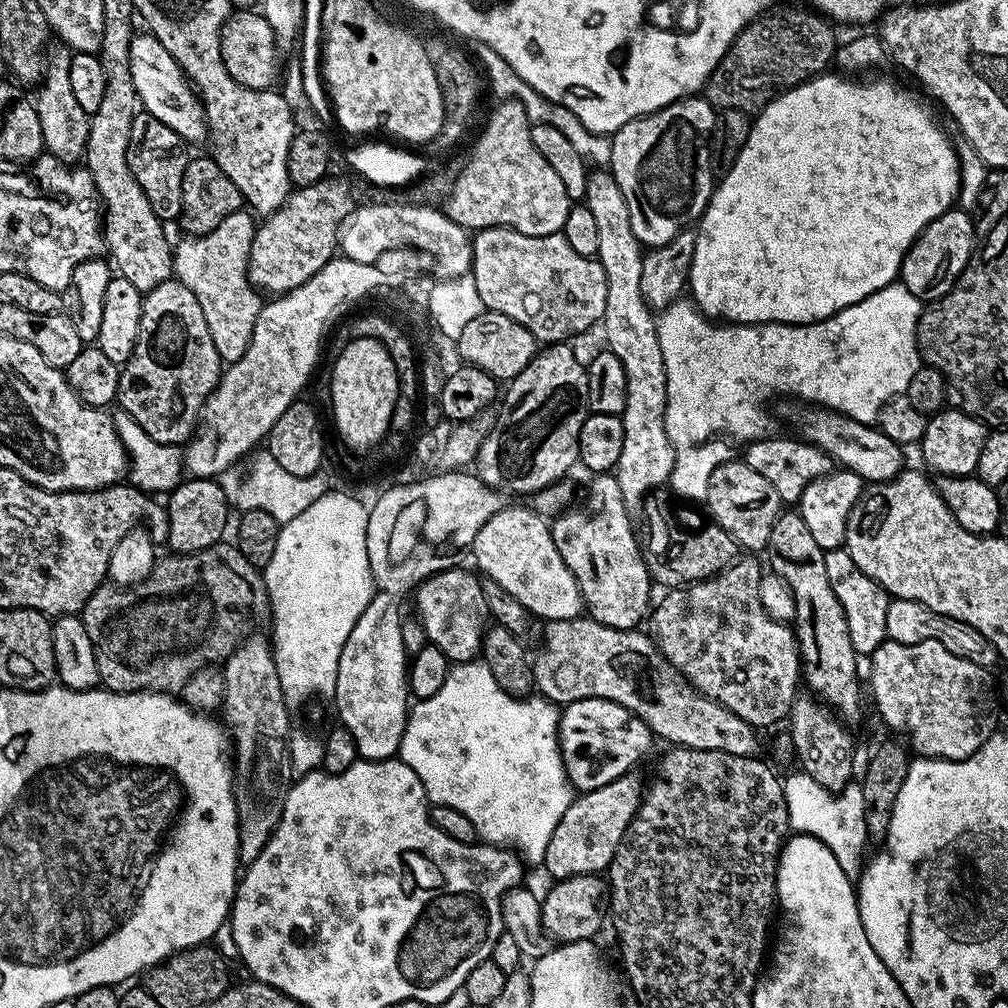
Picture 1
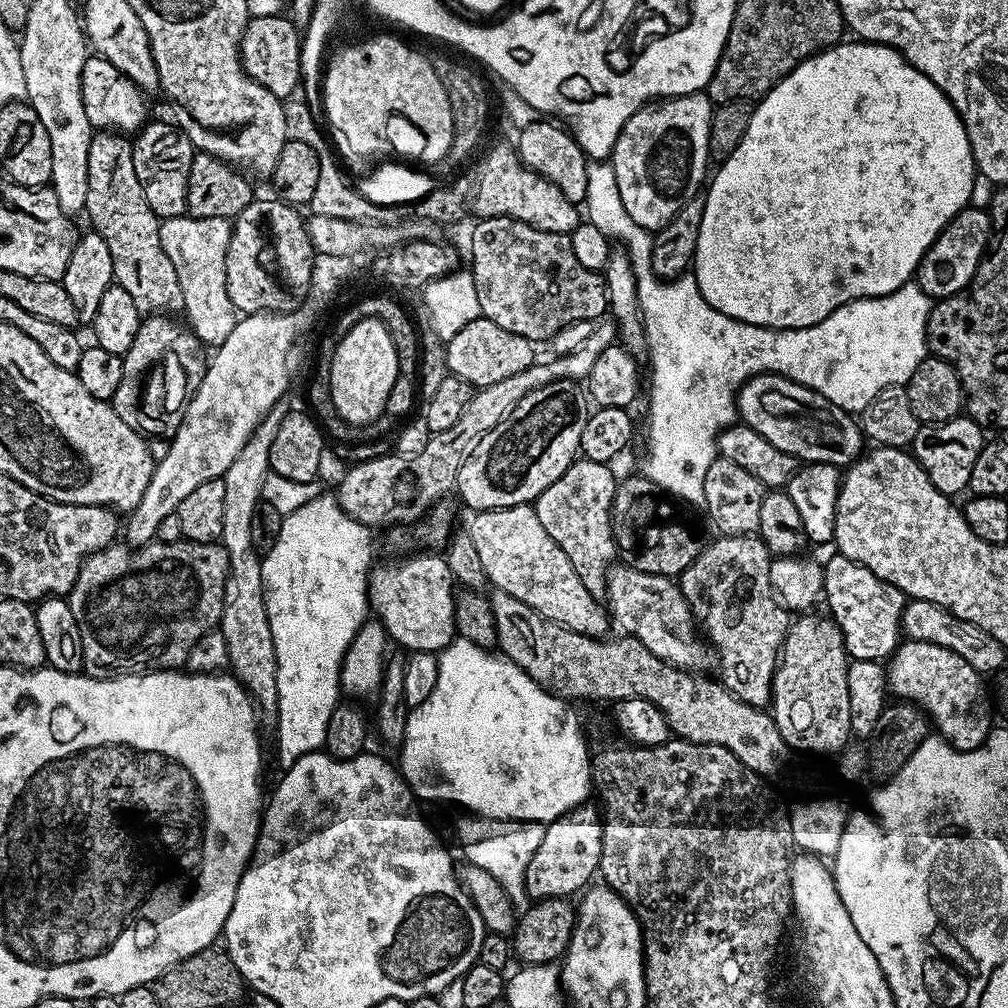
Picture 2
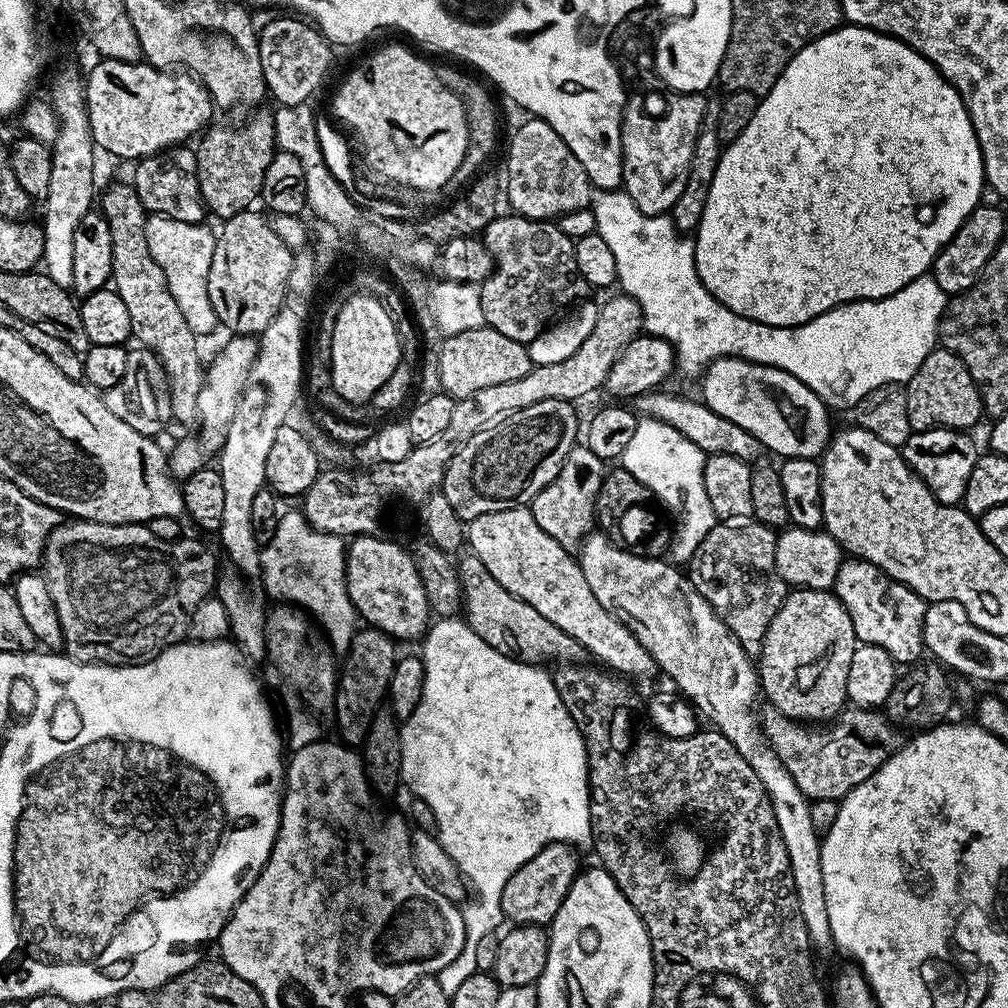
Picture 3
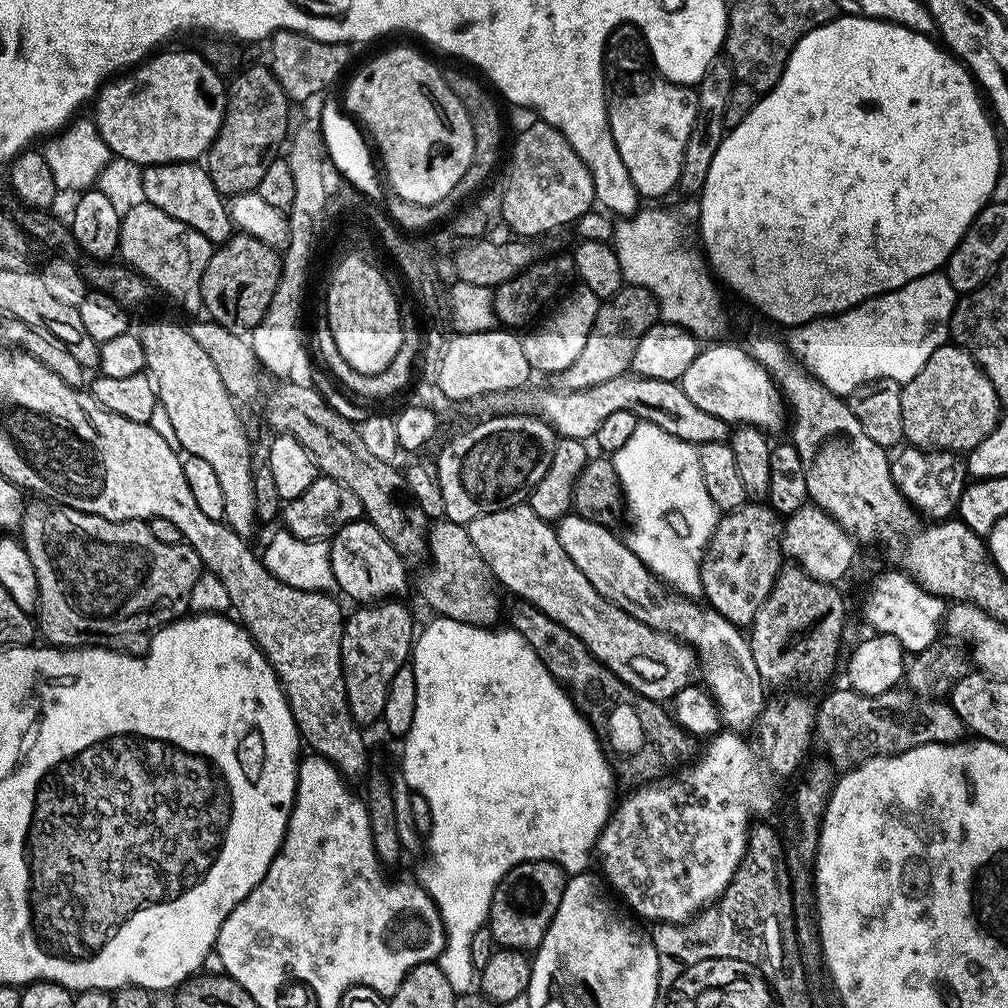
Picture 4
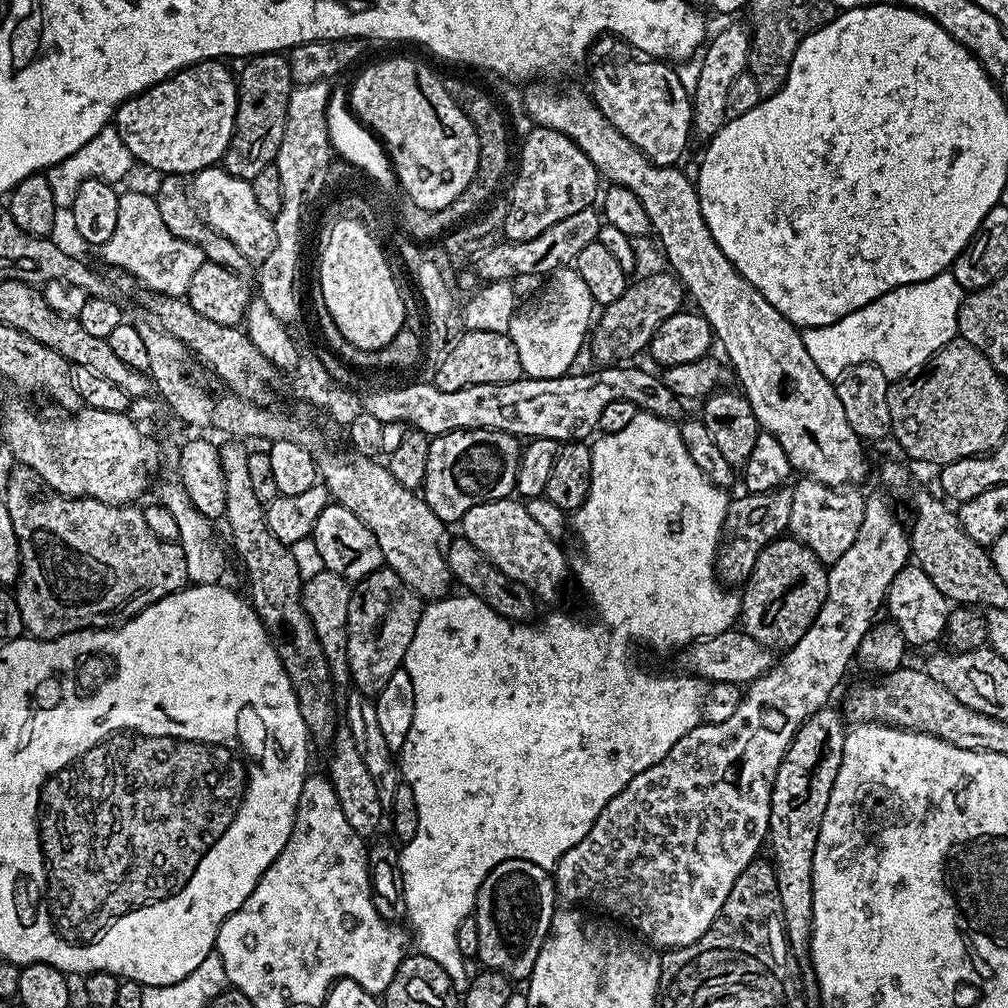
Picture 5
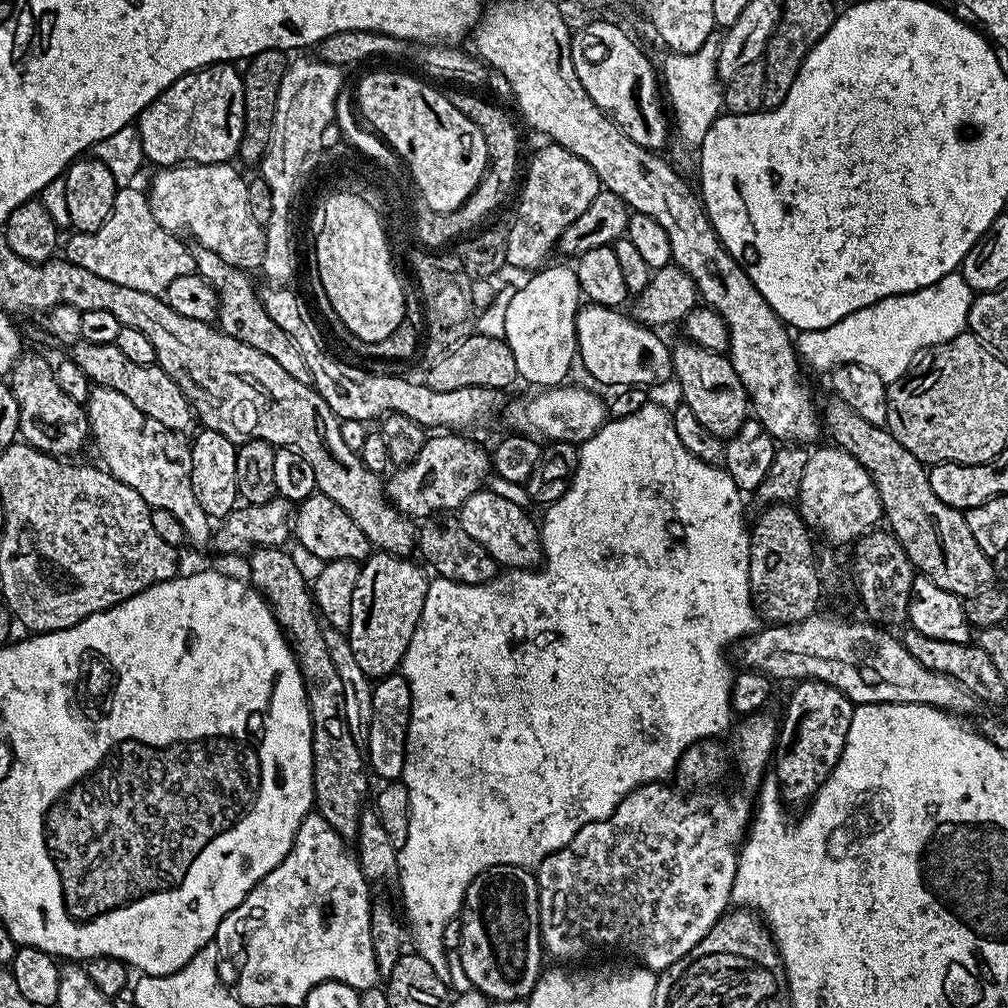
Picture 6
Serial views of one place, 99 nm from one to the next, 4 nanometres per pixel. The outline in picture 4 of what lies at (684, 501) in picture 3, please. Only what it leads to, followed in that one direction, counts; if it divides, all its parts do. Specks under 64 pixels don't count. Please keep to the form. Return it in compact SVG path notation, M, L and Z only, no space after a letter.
M640 422L626 446L610 456L632 519L626 535L628 549L665 585L689 598L701 595L700 563L718 519L702 483L696 449L697 445L674 438L658 426Z

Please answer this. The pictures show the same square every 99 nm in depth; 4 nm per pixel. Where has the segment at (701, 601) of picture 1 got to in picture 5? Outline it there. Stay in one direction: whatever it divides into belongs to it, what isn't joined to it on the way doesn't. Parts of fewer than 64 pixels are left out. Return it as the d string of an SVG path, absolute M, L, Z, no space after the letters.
M781 486L774 492L748 492L737 498L729 499L728 509L726 510L726 518L724 519L724 530L722 533L723 543L721 543L717 553L716 553L716 575L725 585L736 586L732 584L740 584L739 586L747 585L749 578L752 576L752 571L756 565L756 560L760 556L760 551L762 551L771 540L778 540L781 536L785 535L789 531L788 523L790 522L790 506L792 505L792 493L787 487Z

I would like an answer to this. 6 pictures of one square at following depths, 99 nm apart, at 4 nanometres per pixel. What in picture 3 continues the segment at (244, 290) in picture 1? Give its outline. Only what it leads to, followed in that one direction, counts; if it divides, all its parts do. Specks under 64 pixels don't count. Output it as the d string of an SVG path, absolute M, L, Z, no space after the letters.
M148 216L146 222L146 242L150 246L150 254L154 254L154 262L162 266L166 274L166 282L170 286L170 294L174 294L174 302L178 302L178 310L182 310L182 318L186 318L186 326L204 338L207 332L218 328L216 311L210 304L210 262L216 249L215 231L207 228L207 223L191 224L178 222L169 216Z

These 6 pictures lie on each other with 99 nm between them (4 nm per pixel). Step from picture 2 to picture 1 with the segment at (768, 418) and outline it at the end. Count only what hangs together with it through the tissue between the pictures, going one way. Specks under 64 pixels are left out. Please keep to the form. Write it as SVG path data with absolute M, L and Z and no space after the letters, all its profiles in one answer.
M782 400L778 403L780 404L776 408L777 414L782 418L788 418L793 429L790 430L795 435L806 440L809 444L817 445L828 456L831 456L835 463L847 471L858 474L865 482L870 484L884 483L899 476L903 471L905 467L903 447L882 434L877 427L858 423L857 420L850 419L849 416L844 416L832 409L805 406L788 400Z

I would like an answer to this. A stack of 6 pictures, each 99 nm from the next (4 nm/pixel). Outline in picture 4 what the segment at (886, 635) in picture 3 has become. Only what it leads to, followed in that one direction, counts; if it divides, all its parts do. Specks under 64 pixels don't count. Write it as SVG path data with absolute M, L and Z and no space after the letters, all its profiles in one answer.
M880 572L872 580L864 596L864 620L873 633L898 638L905 653L915 654L926 650L926 646L937 643L941 635L946 604L939 596L927 592L907 572Z

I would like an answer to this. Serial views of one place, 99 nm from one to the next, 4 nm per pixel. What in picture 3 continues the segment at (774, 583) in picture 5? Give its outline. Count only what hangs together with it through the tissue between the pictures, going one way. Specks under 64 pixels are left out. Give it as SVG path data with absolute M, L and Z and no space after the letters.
M797 588L789 591L788 597L782 602L782 606L778 610L778 614L774 614L774 618L766 630L766 638L760 647L758 675L760 677L760 691L763 699L768 699L767 703L771 707L778 709L782 714L786 714L791 720L799 720L801 722L831 722L835 720L837 714L844 711L849 703L847 678L849 677L850 660L854 655L857 645L858 641L854 634L854 622L850 622L850 614L846 610L846 606L842 606L842 602L837 598L835 591L814 590L813 588Z

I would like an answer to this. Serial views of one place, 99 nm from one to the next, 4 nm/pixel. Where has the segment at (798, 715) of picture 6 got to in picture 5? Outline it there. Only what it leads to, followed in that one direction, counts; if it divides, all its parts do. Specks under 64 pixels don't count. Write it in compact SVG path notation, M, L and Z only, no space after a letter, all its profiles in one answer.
M834 708L818 710L798 730L778 768L770 798L767 843L770 848L772 844L776 855L774 867L784 911L784 932L788 935L788 951L797 965L807 965L810 960L812 859L822 830L822 818L826 818L826 806L830 806L830 790L834 790L834 778L838 778L844 757L846 721Z

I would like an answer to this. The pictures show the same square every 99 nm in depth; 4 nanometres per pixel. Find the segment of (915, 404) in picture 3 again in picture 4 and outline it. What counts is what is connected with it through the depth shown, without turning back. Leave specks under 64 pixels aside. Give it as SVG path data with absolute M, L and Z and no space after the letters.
M955 342L934 350L926 358L926 366L902 385L900 393L904 439L916 448L967 454L998 427L1002 415L990 378L986 378L972 353Z

